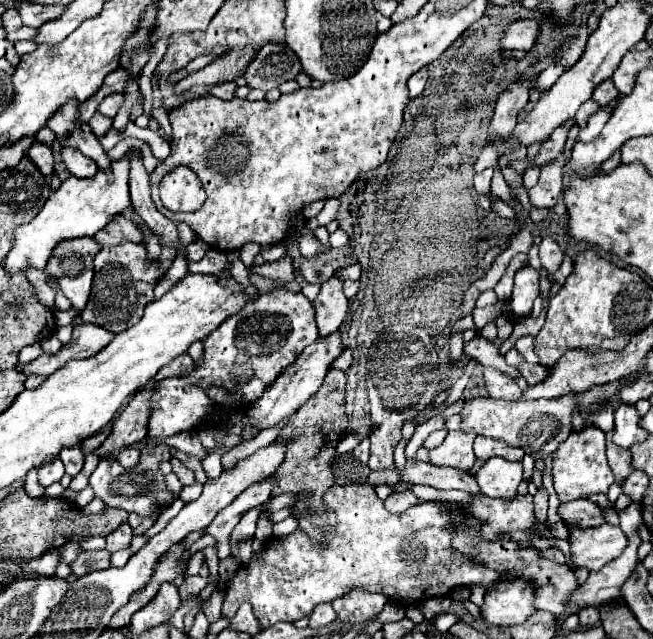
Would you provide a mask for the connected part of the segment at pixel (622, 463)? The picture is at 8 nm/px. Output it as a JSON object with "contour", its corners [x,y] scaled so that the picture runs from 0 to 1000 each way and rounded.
{"contour":[[[937,674],[928,678],[928,706],[931,706],[931,725],[940,737],[940,746],[959,750],[971,731],[968,731],[968,709],[962,703],[953,703],[937,693]]]}

